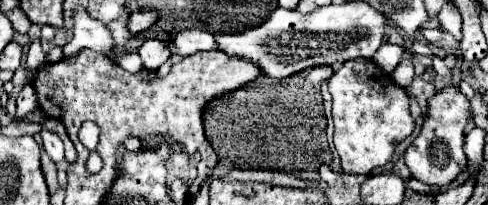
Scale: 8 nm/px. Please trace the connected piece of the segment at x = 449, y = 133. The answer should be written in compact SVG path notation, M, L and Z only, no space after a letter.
M458 87L444 89L430 99L428 117L424 121L424 127L422 127L420 135L414 139L414 143L404 153L404 161L414 179L418 179L426 185L446 187L446 185L450 185L450 181L454 181L466 169L464 127L466 127L466 121L470 115L472 115L470 103L460 93Z

